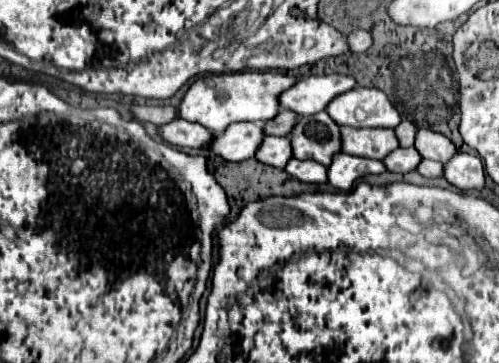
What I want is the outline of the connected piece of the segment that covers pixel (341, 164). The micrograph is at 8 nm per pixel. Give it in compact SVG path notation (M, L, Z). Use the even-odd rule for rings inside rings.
M337 152L333 156L331 166L327 168L327 178L335 188L351 190L355 180L361 180L367 174L381 174L381 172L385 172L385 166L379 160Z

